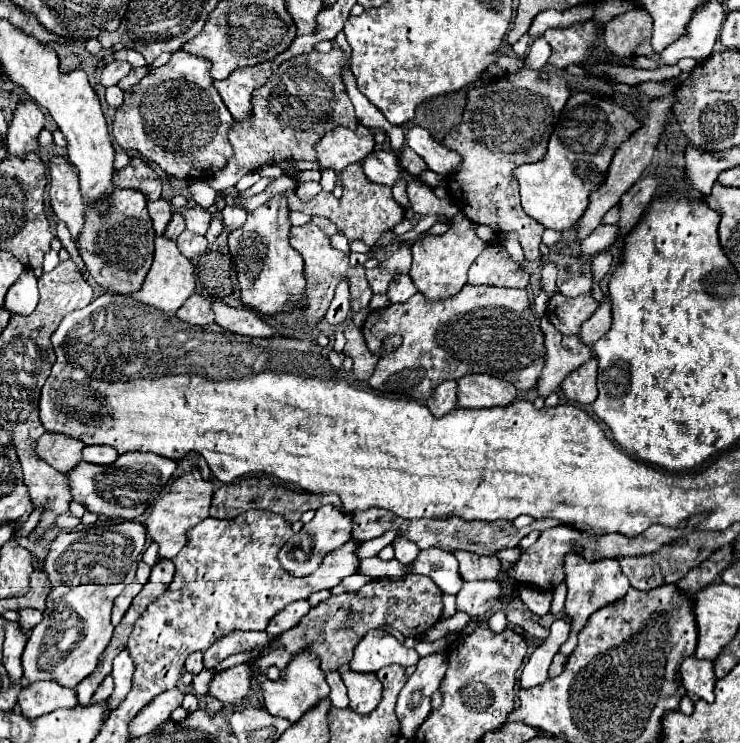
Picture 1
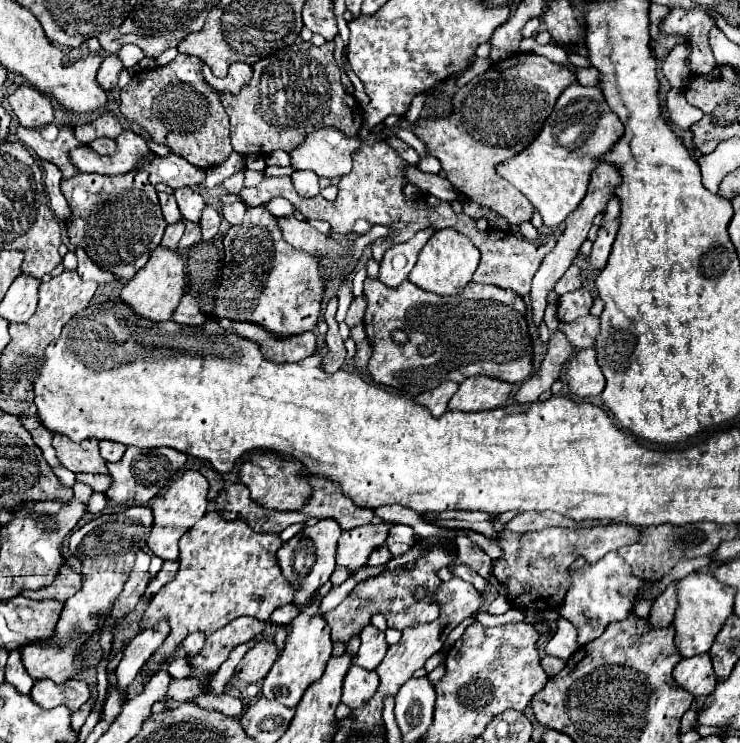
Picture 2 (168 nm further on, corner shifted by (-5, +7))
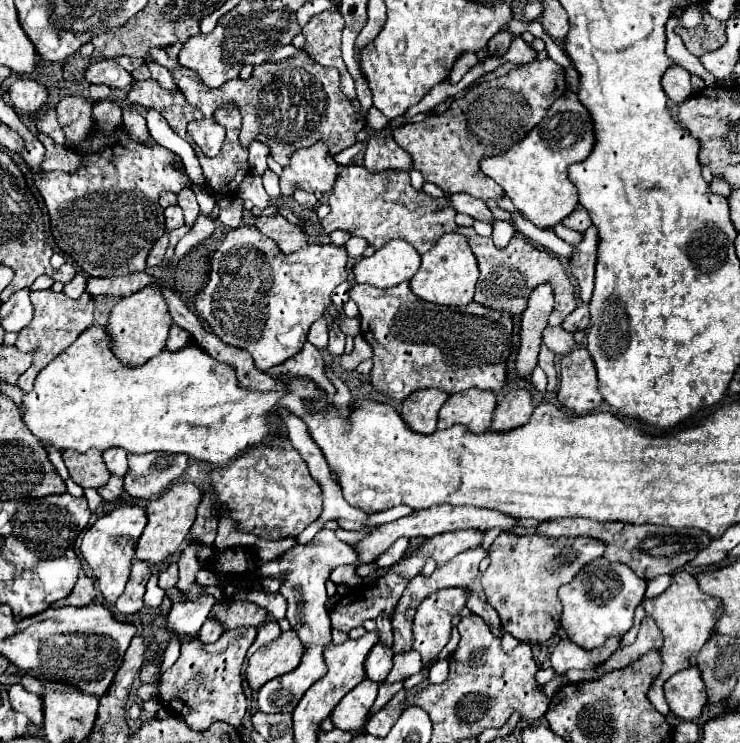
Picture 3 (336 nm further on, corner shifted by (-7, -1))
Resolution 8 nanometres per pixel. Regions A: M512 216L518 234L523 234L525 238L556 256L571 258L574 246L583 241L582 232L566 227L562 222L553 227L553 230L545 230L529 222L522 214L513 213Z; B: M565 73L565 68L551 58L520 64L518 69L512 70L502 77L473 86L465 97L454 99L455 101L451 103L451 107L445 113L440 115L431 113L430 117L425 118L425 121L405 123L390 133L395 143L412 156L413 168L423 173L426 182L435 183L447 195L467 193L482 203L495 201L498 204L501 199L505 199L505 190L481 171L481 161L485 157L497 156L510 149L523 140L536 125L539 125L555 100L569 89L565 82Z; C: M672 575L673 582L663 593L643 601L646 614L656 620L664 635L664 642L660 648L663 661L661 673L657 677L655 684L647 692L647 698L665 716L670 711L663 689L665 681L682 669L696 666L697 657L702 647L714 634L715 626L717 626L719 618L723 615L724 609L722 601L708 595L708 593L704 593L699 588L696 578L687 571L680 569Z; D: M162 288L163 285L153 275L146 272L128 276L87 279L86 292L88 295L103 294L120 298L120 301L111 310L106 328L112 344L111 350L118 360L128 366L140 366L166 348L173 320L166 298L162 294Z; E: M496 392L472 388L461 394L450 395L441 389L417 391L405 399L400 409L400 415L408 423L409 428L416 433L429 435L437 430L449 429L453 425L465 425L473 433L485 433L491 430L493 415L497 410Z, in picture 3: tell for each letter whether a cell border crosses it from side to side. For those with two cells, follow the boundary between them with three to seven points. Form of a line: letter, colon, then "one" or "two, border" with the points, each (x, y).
A: two, border (552, 231), (563, 239), (573, 246)
B: one
C: one
D: two, border (156, 281), (150, 282), (135, 292), (120, 298)
E: two, border (450, 395), (438, 411), (436, 423), (438, 429)

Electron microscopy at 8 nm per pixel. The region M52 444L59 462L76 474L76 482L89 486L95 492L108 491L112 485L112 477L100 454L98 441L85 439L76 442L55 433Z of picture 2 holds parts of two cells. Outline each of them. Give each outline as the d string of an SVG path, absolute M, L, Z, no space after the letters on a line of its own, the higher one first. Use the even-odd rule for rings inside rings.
M55 433L52 444L59 462L73 474L108 475L106 461L103 460L98 441L95 439L76 442L65 435Z
M78 473L76 474L76 482L83 483L93 491L106 492L112 485L111 475Z

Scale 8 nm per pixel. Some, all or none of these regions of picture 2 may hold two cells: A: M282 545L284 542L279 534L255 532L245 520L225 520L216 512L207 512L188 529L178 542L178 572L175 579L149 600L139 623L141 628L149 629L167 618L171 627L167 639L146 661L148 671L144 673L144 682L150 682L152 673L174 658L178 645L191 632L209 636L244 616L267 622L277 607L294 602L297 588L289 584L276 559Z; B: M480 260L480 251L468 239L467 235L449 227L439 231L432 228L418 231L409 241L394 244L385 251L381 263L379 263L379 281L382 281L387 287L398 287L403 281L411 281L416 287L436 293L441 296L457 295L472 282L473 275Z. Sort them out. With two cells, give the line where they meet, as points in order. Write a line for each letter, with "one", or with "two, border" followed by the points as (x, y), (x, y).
A: one
B: two, border (436, 232), (420, 249), (416, 262), (408, 273), (408, 279)

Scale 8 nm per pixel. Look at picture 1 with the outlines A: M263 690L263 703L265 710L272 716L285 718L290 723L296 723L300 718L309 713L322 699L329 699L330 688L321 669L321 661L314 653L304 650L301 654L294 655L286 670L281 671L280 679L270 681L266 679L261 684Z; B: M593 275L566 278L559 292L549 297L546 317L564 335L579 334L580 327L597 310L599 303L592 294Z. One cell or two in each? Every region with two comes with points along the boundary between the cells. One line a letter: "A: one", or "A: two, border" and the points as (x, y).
A: one
B: two, border (590, 291), (585, 291), (575, 296), (567, 296), (561, 291), (559, 292)

